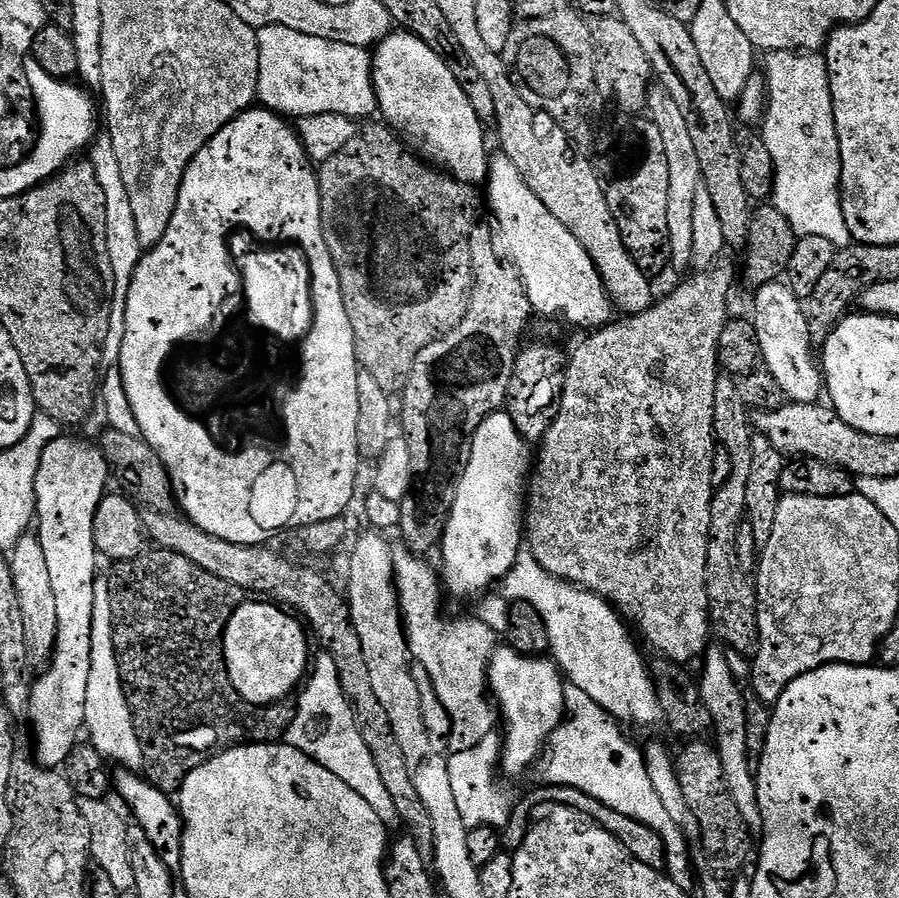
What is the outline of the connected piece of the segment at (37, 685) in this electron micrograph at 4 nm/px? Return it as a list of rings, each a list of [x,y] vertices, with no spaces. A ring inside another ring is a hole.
[[[61,434],[58,438],[54,438],[54,442],[50,442],[46,446],[46,450],[42,450],[42,462],[38,466],[38,478],[36,479],[36,519],[35,523],[40,524],[38,535],[42,542],[42,548],[46,553],[46,563],[50,569],[50,583],[54,589],[54,603],[58,609],[58,634],[54,642],[54,650],[52,651],[52,659],[48,661],[44,672],[35,677],[32,681],[32,693],[30,694],[30,706],[28,707],[27,719],[32,720],[30,723],[30,735],[34,741],[34,751],[36,760],[44,768],[63,769],[67,762],[67,756],[74,750],[76,744],[81,743],[82,733],[85,731],[84,719],[86,718],[86,690],[90,686],[90,666],[92,665],[92,627],[94,626],[94,606],[96,605],[96,581],[98,573],[96,573],[96,560],[98,561],[98,553],[96,551],[96,543],[94,542],[94,514],[98,510],[98,506],[102,502],[102,498],[109,491],[108,476],[110,480],[110,469],[106,458],[102,454],[99,443],[88,440],[79,440],[76,436],[68,436]]]

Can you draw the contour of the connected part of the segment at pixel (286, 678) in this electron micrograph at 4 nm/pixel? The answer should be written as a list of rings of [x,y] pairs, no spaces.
[[[266,600],[253,601],[245,601],[231,616],[224,632],[224,657],[234,688],[251,704],[263,707],[283,701],[296,686],[299,687],[305,679],[310,656],[308,660],[307,631],[297,617],[275,603]]]

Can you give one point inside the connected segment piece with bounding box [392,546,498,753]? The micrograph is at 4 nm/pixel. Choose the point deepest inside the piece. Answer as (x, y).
(455, 654)

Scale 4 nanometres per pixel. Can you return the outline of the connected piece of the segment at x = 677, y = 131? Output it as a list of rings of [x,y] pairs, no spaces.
[[[661,84],[653,85],[649,89],[646,110],[662,134],[662,142],[666,149],[666,167],[670,169],[670,198],[666,206],[666,222],[670,222],[670,250],[672,251],[670,264],[673,268],[684,270],[692,263],[694,198],[702,182],[698,154],[694,151],[694,138],[690,138],[687,123],[677,103]]]

